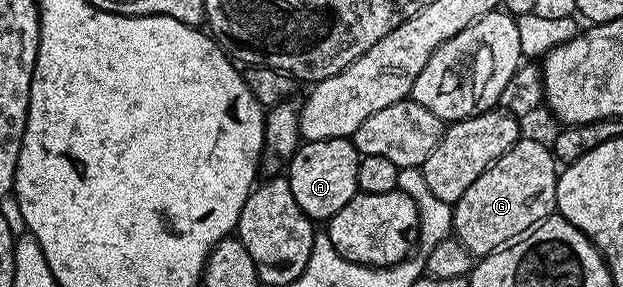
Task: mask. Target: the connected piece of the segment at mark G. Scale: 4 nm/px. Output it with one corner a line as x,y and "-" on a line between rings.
527,135
520,136
517,143
513,143
513,147
509,147
509,151
505,151
505,155
501,155
501,159
497,159
497,163
493,163
481,175
477,175
477,179
465,191
465,195
461,195
461,199
457,199
451,210
451,227
455,240
460,241
463,246
471,252
472,258
478,259
487,257
490,253
494,253
497,249
502,249
504,245
510,245
512,241
519,240
525,233
531,232
536,225
539,225
546,217
552,216
556,212
555,196
557,195
557,183
559,182
560,170
557,168
555,154
552,153
550,144
542,145
539,141
534,141
533,138

